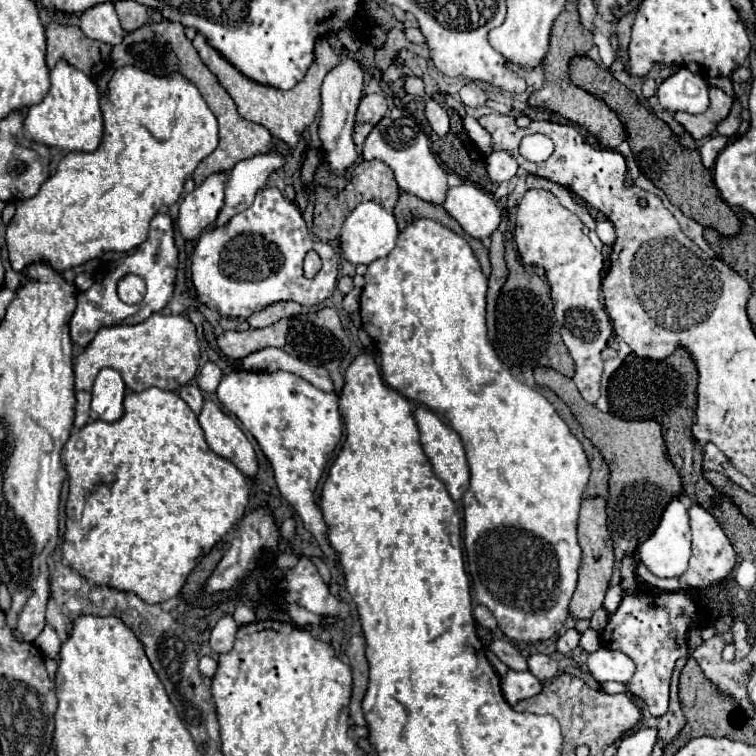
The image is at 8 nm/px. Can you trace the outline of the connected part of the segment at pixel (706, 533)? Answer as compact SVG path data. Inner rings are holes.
M700 505L690 507L690 529L692 529L692 557L686 573L680 577L680 589L704 589L708 585L716 585L734 569L736 565L736 553L732 549L732 543L728 541L724 529L716 523L716 519L704 511Z

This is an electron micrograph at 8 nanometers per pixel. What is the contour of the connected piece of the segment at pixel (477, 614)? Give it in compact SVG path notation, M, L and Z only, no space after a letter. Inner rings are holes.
M480 605L474 609L474 619L476 619L480 625L486 625L486 629L490 629L490 631L498 627L498 625L496 625L496 619L492 617L492 613L490 613L488 609L480 607Z

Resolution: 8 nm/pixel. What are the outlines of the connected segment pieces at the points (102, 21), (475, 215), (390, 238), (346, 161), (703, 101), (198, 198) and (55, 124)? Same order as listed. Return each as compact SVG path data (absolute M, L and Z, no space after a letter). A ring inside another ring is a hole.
M108 1L86 9L80 15L80 29L84 31L84 35L88 35L88 39L110 43L110 45L120 45L124 37L116 9Z
M470 183L450 187L446 193L444 209L462 225L468 235L476 239L490 237L500 225L502 211L494 199Z
M368 201L368 203L360 203L346 217L340 231L340 249L352 265L360 265L360 263L370 265L372 261L386 257L396 247L396 239L398 239L398 225L396 225L394 215L386 211L384 207L380 207L378 203Z
M342 55L340 63L328 71L322 85L322 109L320 109L320 139L326 151L326 161L334 175L342 175L356 159L356 145L352 143L352 129L354 129L354 115L362 95L362 67L352 55Z
M684 67L678 73L674 73L662 81L656 97L658 97L660 105L670 113L684 111L690 115L698 115L708 109L706 81L700 75L696 75Z
M212 173L202 185L184 197L178 213L178 229L186 239L194 239L212 227L220 209L224 207L226 181L226 173Z
M58 61L50 71L50 91L46 97L32 105L24 119L24 137L48 147L66 151L96 151L102 141L104 121L100 111L100 93L96 83L66 61Z

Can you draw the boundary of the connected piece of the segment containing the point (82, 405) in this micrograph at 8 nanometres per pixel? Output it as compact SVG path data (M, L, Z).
M78 391L76 393L76 419L74 419L74 427L80 429L88 423L90 417L90 393L88 391Z

